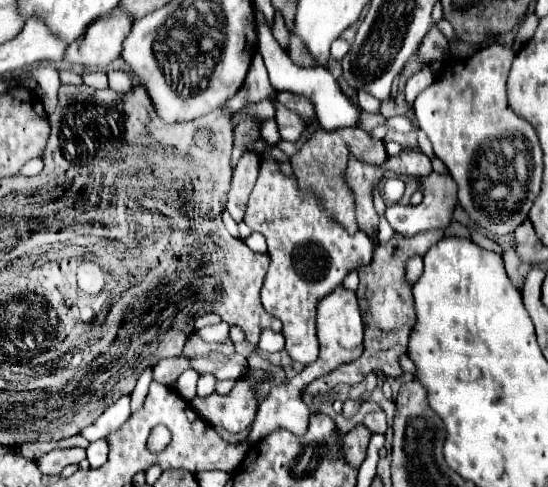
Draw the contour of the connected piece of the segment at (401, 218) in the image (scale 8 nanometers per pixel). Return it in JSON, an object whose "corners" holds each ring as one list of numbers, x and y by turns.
{"corners":[[430,173,422,177,424,199,420,205,392,205,386,219,394,231,414,235,426,229,446,229,456,203,456,183,450,175]]}

